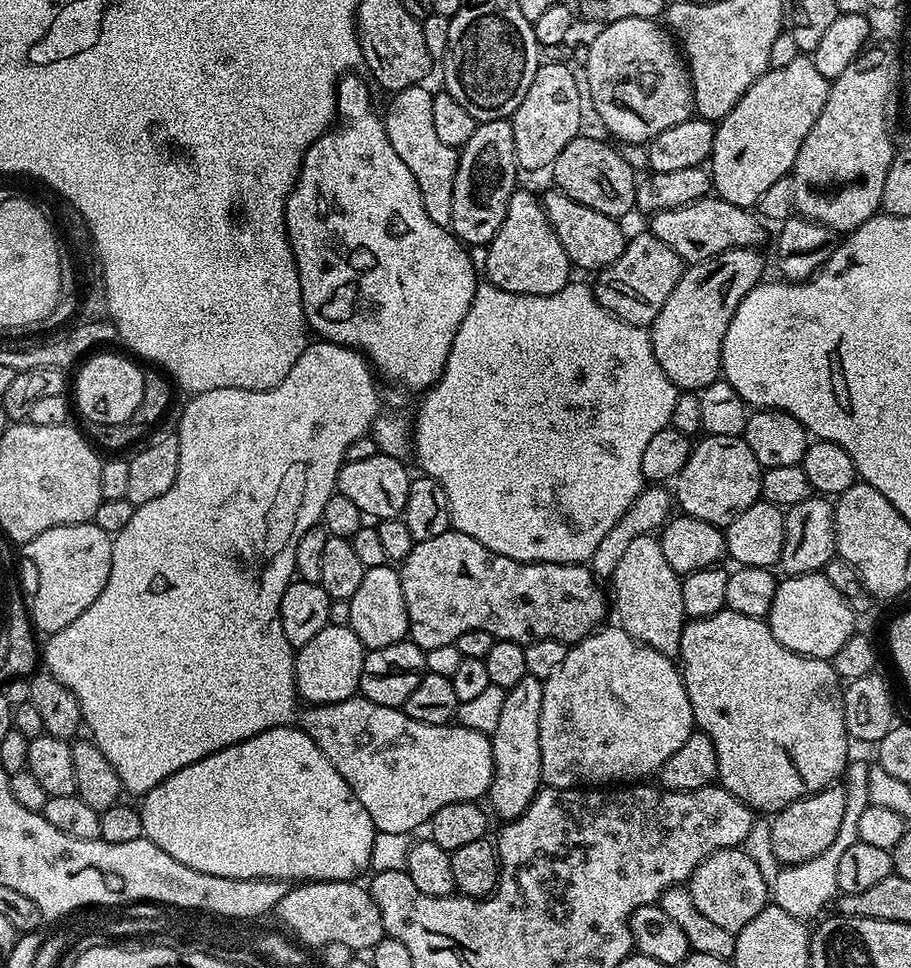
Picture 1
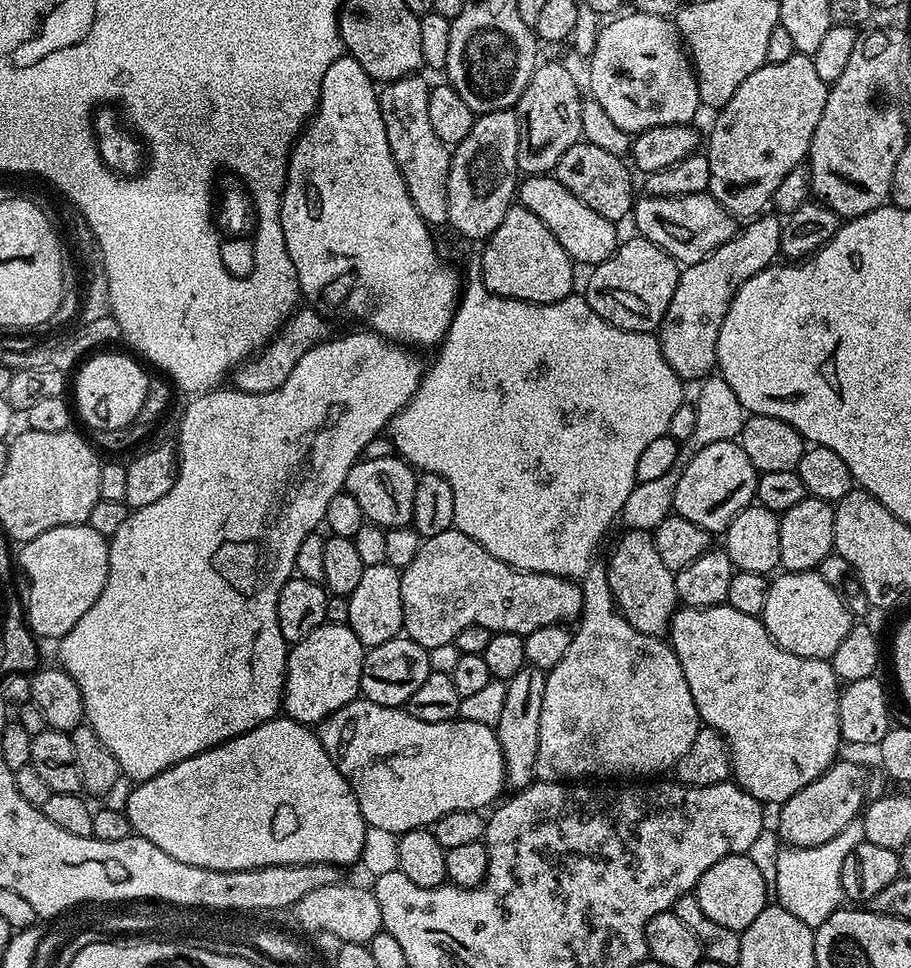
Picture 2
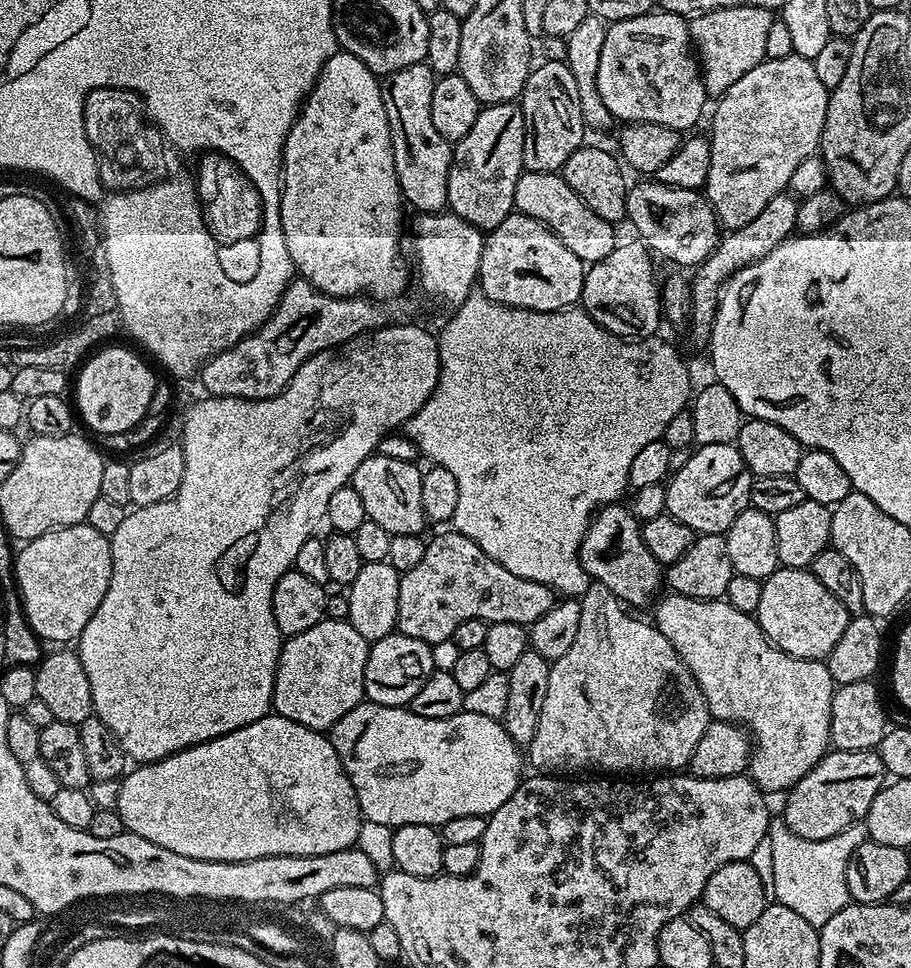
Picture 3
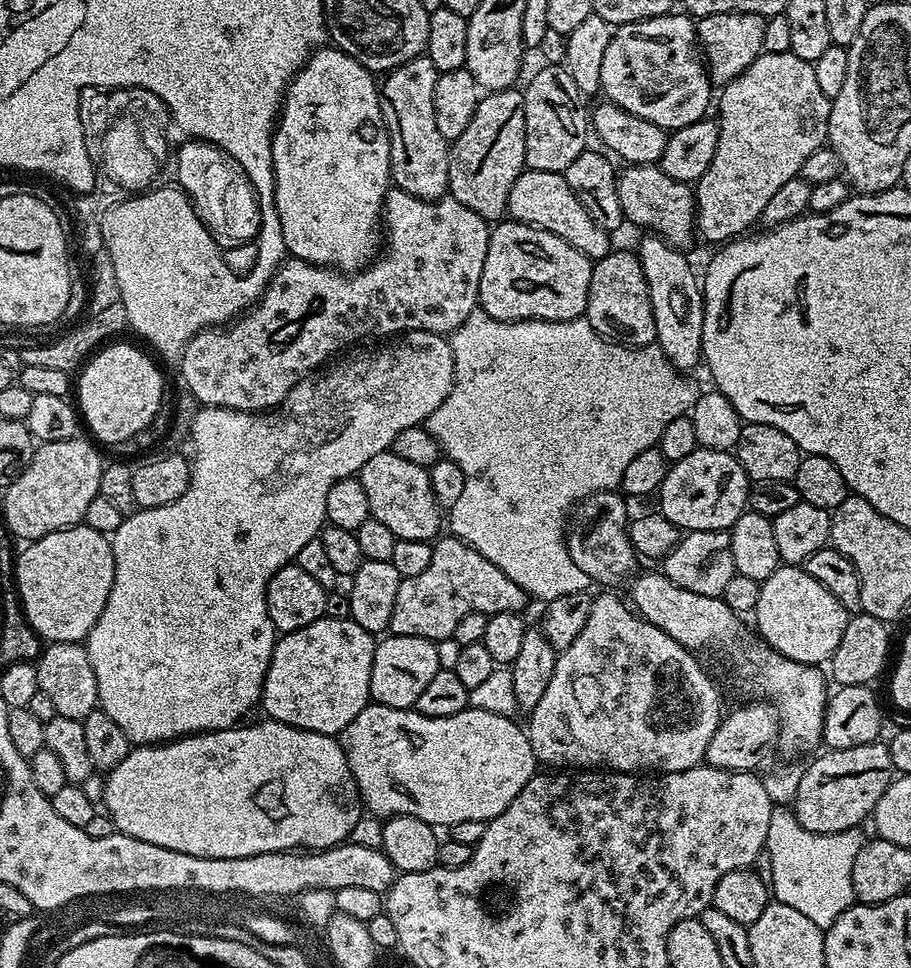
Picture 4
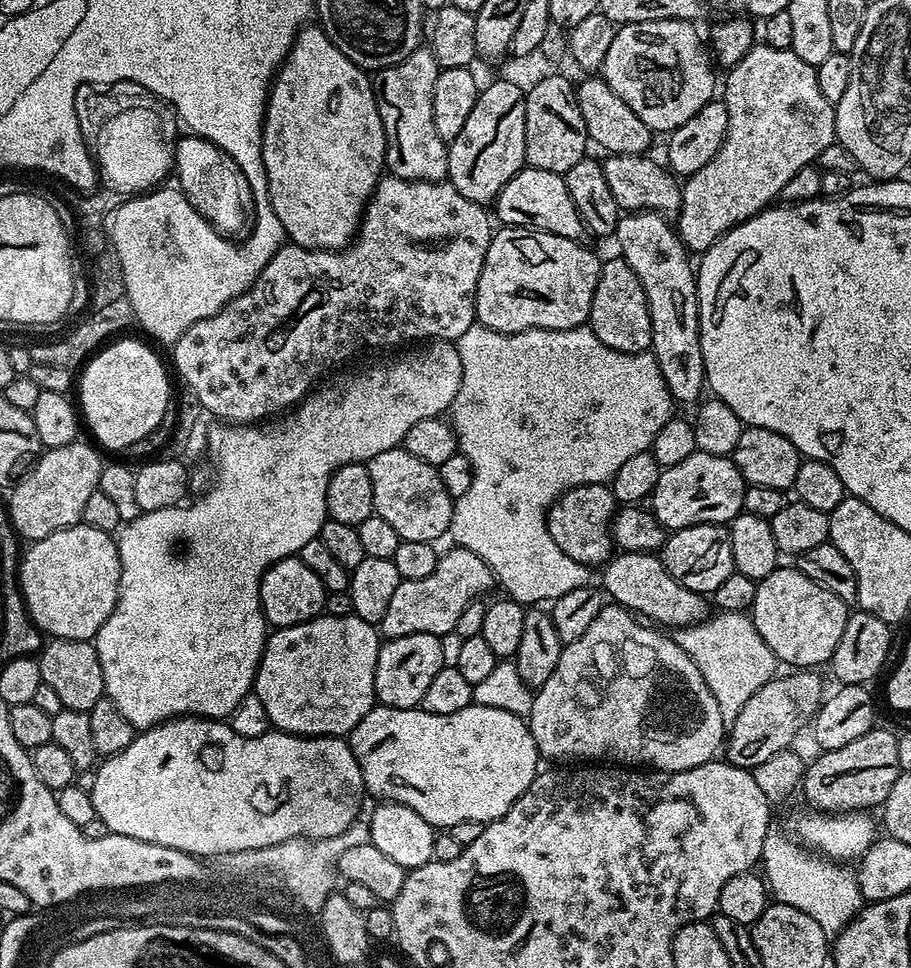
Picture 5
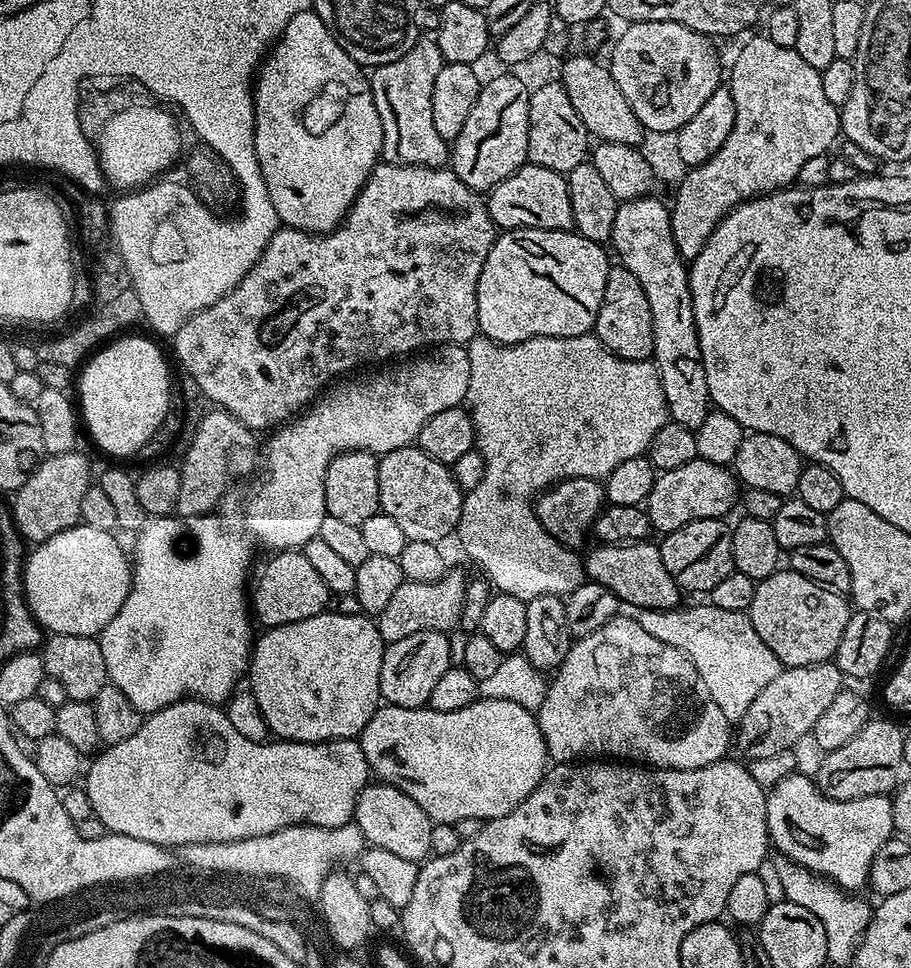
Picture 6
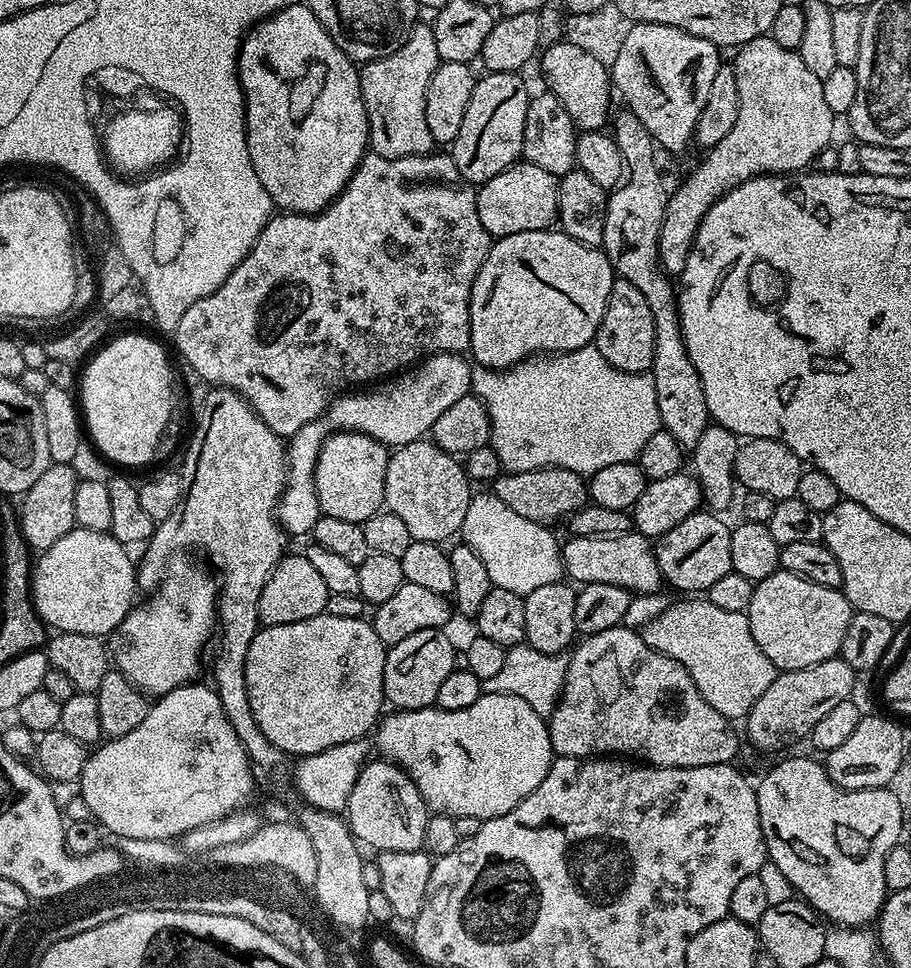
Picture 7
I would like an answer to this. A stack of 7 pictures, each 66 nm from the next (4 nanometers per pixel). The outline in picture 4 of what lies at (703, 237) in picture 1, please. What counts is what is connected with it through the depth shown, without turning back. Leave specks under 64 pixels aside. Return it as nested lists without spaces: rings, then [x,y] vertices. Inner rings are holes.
[[[629,164],[619,173],[618,202],[622,202],[624,219],[649,233],[661,236],[668,244],[684,250],[696,231],[696,194],[693,185],[683,184],[655,164]]]

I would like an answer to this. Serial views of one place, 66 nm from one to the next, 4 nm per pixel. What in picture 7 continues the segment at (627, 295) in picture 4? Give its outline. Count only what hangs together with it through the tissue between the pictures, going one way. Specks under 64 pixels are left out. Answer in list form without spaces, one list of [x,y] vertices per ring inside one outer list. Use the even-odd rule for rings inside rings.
[[[613,279],[610,298],[602,314],[602,322],[596,331],[594,347],[618,370],[647,373],[654,358],[654,314],[650,314],[650,302],[642,298],[642,290],[628,280]]]

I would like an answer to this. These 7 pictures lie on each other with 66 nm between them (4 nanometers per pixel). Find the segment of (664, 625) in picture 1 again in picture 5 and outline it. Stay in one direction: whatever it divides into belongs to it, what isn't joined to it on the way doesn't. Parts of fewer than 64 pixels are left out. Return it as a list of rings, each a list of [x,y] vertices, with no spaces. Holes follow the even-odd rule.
[[[583,484],[566,490],[548,509],[548,533],[558,542],[566,558],[574,558],[574,562],[585,566],[603,566],[614,555],[612,520],[617,511],[618,505],[608,484]]]

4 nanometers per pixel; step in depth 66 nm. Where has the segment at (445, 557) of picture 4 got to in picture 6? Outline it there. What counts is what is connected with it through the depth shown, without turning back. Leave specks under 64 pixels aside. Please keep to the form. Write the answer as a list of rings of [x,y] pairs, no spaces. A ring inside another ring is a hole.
[[[448,570],[445,571],[442,579],[434,582],[400,584],[398,590],[394,590],[394,598],[386,602],[386,606],[379,612],[378,619],[375,621],[375,626],[380,631],[385,645],[398,642],[402,638],[410,638],[410,634],[418,634],[422,630],[451,633],[452,627],[455,629],[460,619],[465,583],[466,576]]]

